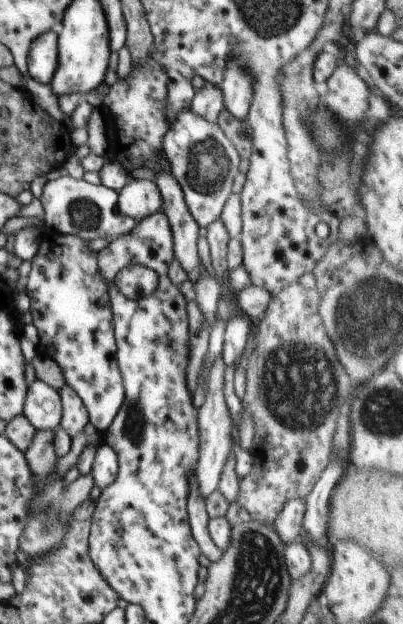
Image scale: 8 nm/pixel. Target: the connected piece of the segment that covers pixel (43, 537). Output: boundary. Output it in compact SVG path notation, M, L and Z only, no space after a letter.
M53 430L36 431L32 443L23 453L35 487L35 495L29 502L29 509L25 511L25 528L19 539L19 550L28 559L48 555L60 547L67 532L62 512L67 509L75 512L89 498L90 490L95 486L90 475L81 475L70 483L57 475L58 457L53 448L53 437Z

